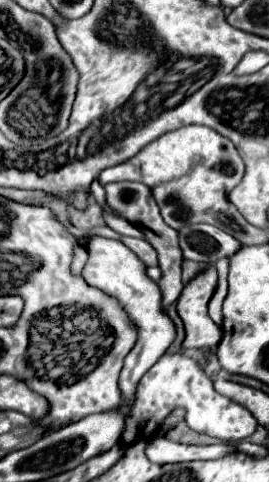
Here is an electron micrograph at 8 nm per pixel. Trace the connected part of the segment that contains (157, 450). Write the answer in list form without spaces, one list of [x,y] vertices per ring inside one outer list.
[[[157,436],[149,440],[146,447],[146,454],[159,464],[167,462],[187,462],[187,460],[215,460],[225,454],[237,452],[235,444],[213,444],[213,446],[189,446],[173,442],[165,436]]]

